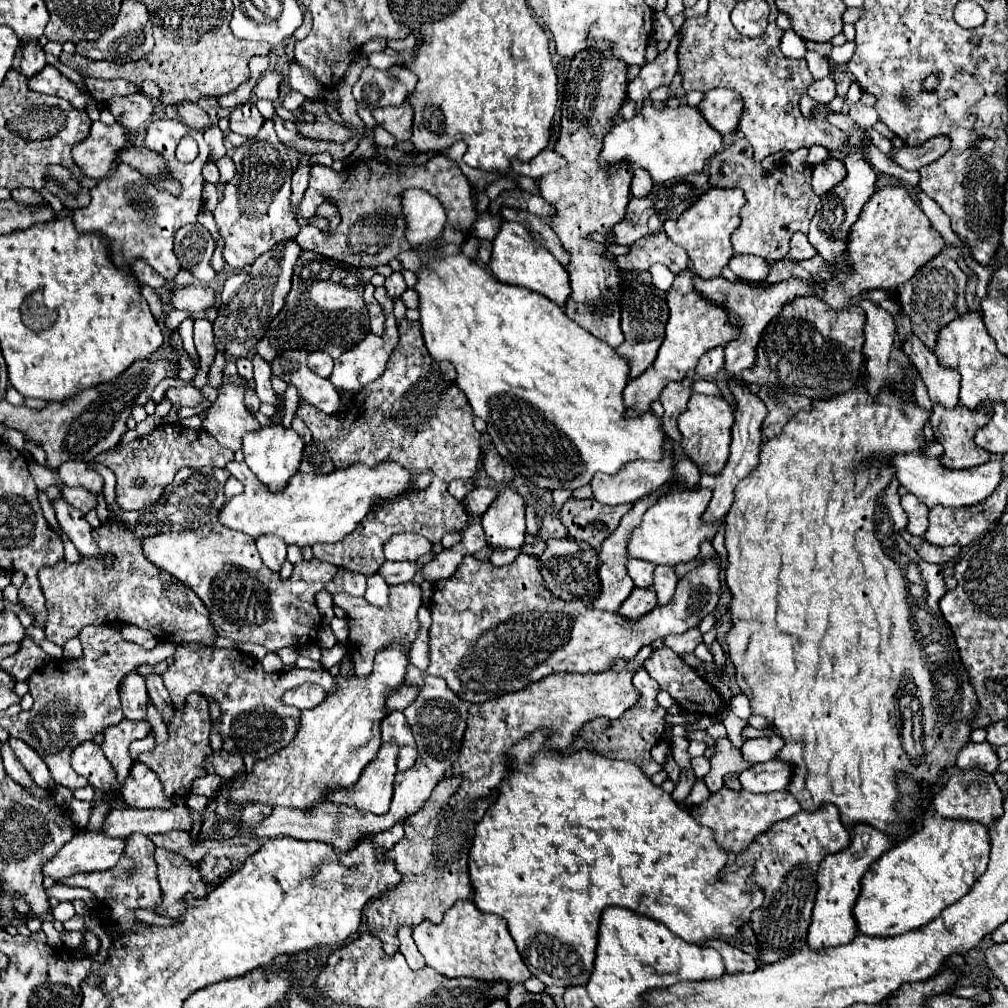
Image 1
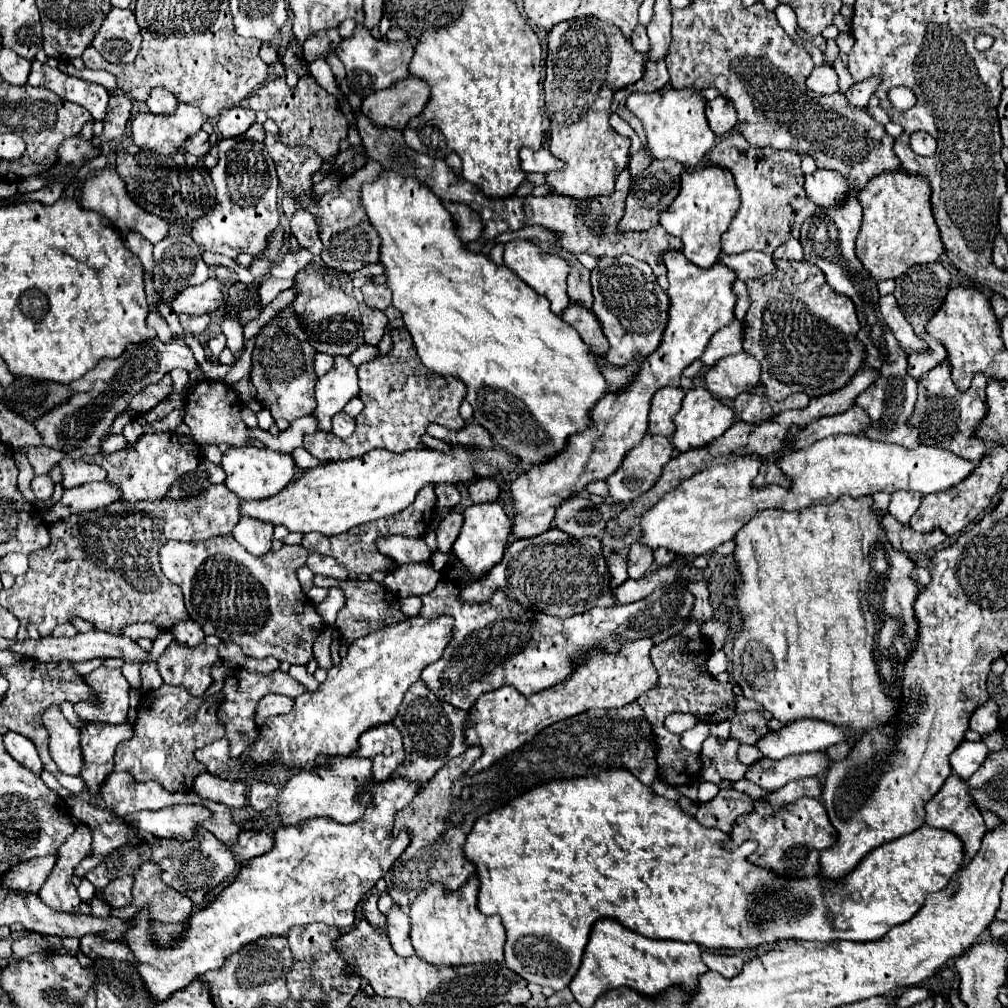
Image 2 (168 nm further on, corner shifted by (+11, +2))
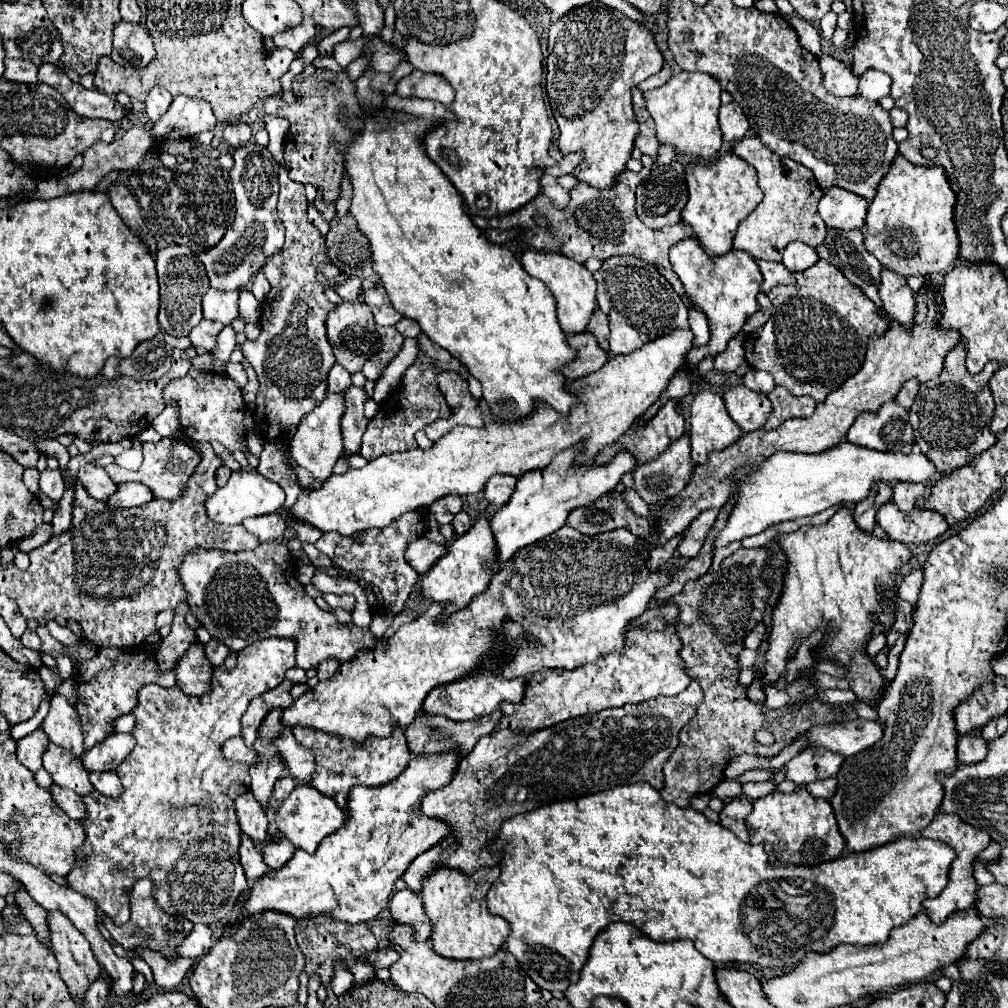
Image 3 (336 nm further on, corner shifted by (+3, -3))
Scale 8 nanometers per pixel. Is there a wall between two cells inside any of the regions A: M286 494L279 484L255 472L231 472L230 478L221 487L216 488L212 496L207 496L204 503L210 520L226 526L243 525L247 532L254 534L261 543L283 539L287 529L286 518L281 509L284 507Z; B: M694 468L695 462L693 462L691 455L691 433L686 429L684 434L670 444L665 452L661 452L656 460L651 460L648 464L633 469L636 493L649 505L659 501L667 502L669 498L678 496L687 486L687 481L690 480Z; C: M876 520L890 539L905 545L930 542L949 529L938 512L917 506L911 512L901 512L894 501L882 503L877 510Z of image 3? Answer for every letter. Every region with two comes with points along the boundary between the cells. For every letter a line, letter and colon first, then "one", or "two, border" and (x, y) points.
A: two, border (280, 512), (251, 516), (246, 518), (242, 524)
B: one
C: one

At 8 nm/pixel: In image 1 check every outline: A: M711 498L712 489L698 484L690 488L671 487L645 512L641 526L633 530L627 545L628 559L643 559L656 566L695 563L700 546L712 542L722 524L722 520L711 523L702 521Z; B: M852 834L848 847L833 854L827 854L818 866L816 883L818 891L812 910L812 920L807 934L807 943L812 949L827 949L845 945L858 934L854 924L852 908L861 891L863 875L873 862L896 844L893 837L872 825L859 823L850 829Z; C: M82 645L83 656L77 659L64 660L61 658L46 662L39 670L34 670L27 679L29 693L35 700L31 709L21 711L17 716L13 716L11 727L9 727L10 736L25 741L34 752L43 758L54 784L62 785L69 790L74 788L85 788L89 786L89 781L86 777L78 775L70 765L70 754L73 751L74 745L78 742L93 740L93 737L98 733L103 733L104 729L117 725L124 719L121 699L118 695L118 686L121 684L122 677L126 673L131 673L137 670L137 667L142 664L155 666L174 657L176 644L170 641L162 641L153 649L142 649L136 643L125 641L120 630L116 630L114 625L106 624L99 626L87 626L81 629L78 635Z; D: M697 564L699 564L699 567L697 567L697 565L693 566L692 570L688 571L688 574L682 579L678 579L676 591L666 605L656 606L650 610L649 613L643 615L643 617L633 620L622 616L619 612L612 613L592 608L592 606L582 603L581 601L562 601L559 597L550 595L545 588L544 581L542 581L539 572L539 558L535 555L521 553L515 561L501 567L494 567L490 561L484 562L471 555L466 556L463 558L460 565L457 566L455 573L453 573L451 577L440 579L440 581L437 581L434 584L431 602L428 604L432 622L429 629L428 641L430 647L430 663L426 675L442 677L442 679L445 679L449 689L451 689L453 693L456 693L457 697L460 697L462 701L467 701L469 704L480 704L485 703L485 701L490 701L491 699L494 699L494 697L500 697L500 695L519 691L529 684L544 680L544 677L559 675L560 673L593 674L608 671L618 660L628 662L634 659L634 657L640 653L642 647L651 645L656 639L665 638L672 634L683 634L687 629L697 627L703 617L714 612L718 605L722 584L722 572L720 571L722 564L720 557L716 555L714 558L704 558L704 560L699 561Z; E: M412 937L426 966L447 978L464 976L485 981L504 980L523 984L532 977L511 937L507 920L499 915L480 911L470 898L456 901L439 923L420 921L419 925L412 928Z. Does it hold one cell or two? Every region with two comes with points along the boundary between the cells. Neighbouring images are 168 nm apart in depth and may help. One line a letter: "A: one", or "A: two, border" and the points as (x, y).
A: one
B: one
C: one
D: one
E: one

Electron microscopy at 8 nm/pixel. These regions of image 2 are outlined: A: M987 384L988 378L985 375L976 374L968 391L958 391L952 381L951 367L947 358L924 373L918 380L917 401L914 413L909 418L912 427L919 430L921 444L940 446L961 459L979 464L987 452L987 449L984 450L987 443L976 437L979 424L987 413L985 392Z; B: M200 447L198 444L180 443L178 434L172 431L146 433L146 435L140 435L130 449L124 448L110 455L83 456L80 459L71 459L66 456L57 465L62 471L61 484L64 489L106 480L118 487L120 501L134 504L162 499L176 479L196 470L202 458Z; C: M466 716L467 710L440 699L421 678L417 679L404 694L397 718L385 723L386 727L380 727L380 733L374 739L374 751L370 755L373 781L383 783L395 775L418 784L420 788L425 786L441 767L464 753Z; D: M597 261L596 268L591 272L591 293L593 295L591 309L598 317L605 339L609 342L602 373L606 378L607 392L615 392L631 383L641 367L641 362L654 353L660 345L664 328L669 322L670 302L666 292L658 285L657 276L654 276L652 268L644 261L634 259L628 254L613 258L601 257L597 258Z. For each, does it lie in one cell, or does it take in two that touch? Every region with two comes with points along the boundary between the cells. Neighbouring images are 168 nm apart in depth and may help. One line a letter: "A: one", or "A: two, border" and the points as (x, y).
A: one
B: two, border (81, 458), (89, 463), (99, 465), (106, 472), (105, 479)
C: two, border (393, 722), (392, 724), (401, 735), (404, 752), (404, 758), (394, 774)
D: two, border (604, 363), (606, 362), (611, 366), (618, 367), (625, 366), (631, 362), (640, 364)

